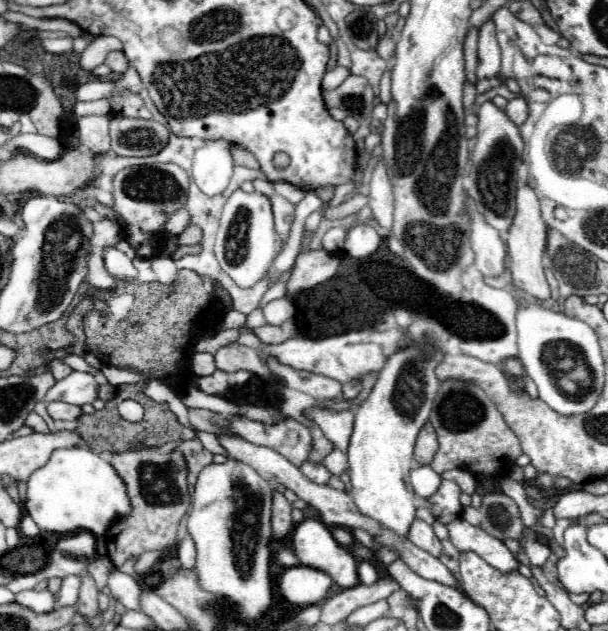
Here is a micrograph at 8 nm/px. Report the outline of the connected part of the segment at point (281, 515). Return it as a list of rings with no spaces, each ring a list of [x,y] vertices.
[[[275,491],[273,495],[273,539],[283,541],[291,535],[293,531],[293,521],[291,521],[291,503],[283,497],[283,493]]]

